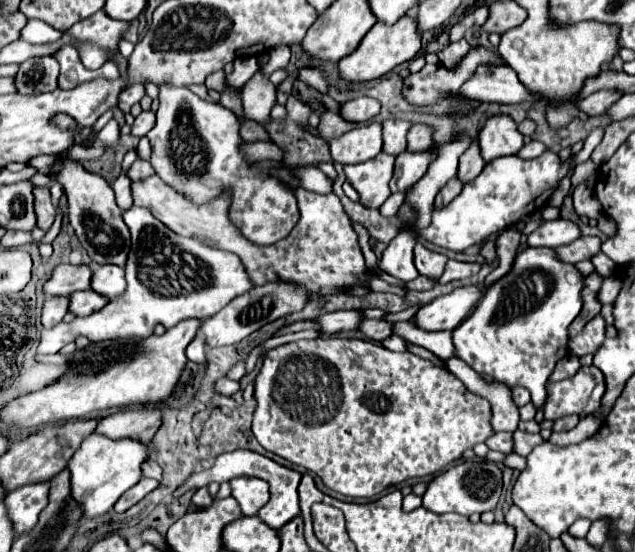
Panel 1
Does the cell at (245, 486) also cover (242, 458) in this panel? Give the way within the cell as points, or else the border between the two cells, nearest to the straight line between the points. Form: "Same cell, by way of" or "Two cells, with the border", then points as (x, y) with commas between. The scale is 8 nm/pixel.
Two cells, with the border (230, 482), (239, 477), (254, 477), (263, 479), (263, 481), (269, 484), (270, 501), (264, 507), (261, 507), (258, 516)

